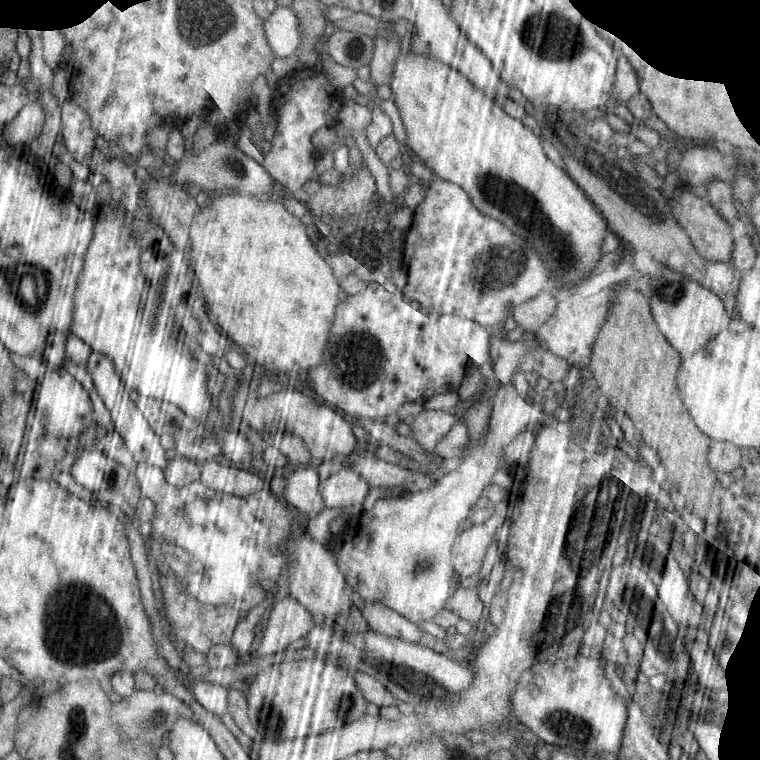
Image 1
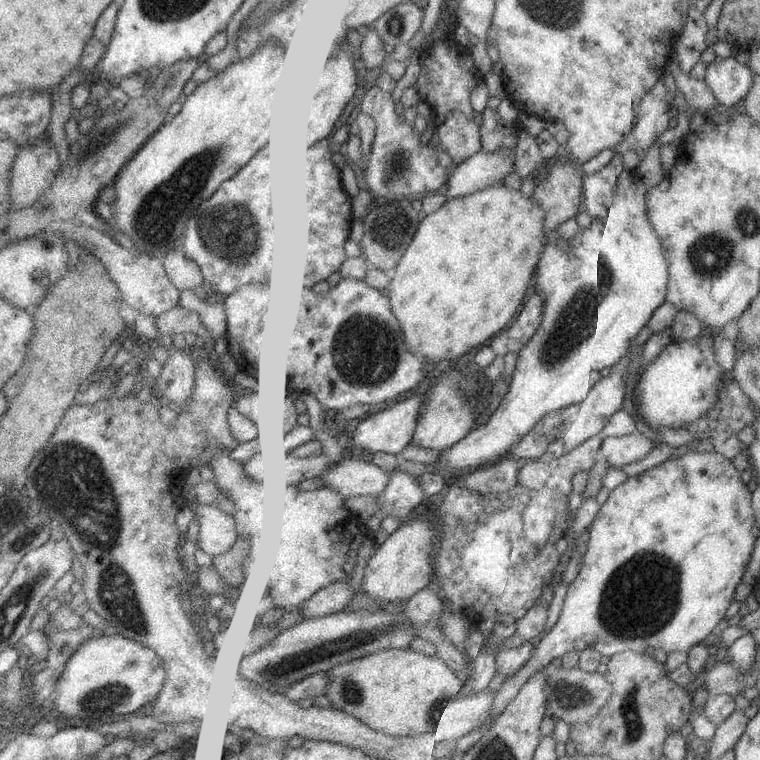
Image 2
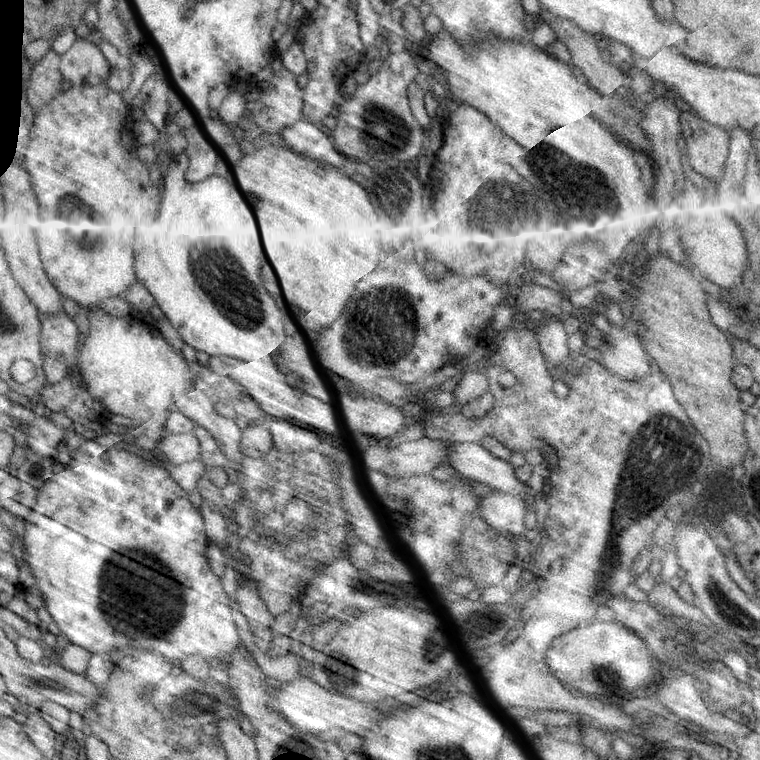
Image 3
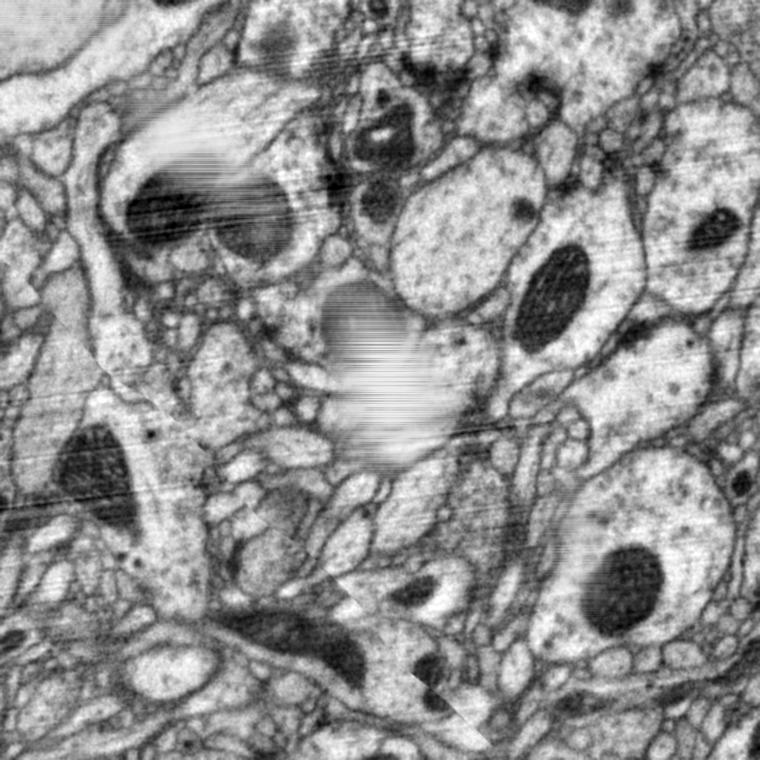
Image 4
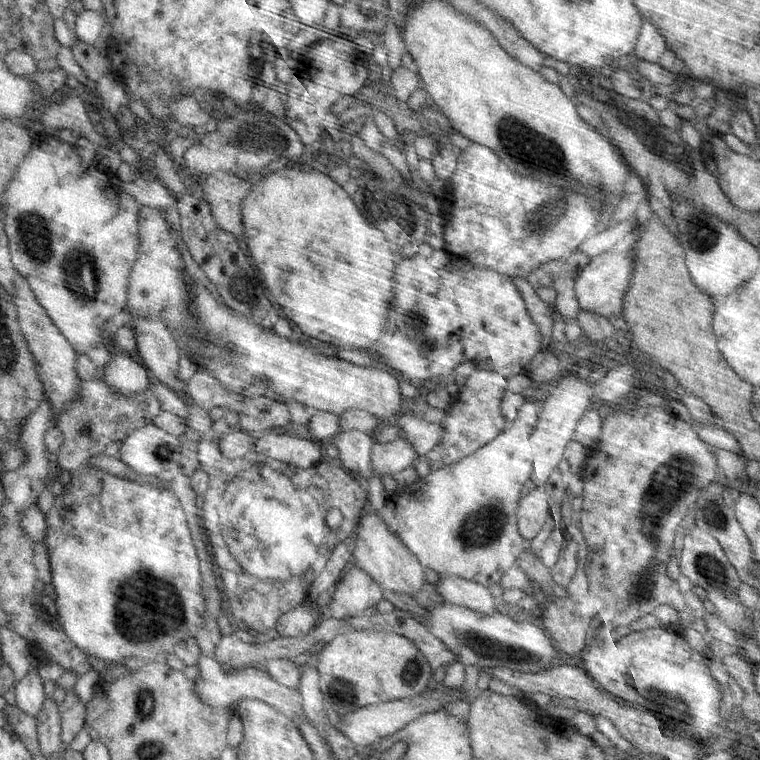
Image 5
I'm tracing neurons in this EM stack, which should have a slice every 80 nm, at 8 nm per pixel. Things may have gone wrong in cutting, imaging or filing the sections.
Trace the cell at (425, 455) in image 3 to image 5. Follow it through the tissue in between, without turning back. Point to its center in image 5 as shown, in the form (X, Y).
(387, 459)

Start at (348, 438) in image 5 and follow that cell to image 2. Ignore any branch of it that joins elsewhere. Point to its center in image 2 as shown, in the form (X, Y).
(402, 496)

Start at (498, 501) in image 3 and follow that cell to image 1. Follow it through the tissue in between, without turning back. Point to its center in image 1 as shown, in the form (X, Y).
(469, 546)

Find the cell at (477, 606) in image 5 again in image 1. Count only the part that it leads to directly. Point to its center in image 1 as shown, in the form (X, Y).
(379, 619)

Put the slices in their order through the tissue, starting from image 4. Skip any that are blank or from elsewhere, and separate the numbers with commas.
4, 3, 2, 1, 5

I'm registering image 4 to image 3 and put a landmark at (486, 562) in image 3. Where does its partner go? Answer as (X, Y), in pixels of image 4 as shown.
(259, 571)

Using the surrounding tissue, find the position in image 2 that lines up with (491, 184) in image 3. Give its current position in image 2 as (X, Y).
(245, 204)

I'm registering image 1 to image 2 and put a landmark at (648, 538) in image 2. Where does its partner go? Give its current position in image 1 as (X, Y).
(75, 562)

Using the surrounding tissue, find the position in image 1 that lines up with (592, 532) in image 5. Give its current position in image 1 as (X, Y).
(523, 556)

